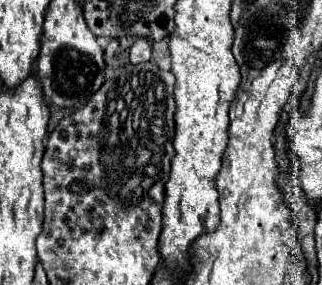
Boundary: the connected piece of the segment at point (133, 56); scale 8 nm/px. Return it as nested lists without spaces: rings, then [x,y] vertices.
[[[138,39],[134,41],[134,45],[128,51],[128,59],[130,63],[144,63],[150,59],[150,43],[148,39]]]

